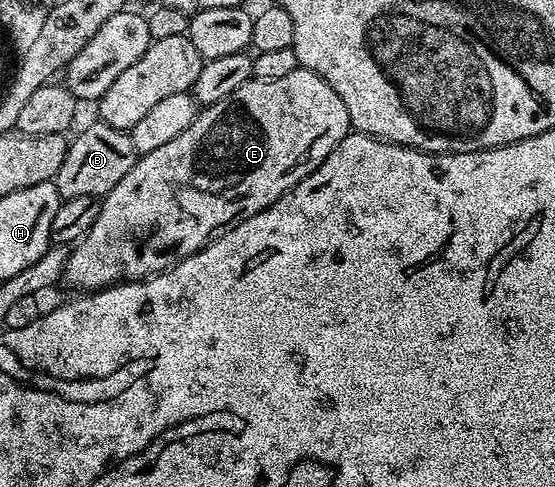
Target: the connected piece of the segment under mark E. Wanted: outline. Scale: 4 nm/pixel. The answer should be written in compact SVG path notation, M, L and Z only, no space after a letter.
M299 66L283 78L251 78L243 82L227 98L202 107L183 134L171 138L159 150L138 155L131 170L101 200L95 226L72 245L65 263L64 283L77 288L73 290L96 290L166 272L204 248L226 228L271 207L300 180L310 176L350 131L343 98L311 70Z

